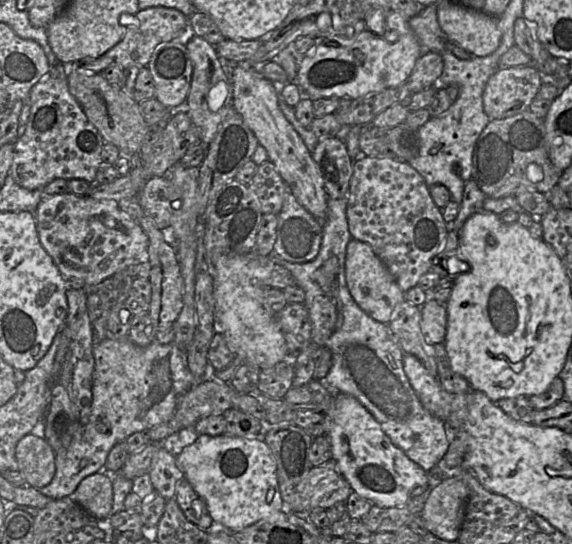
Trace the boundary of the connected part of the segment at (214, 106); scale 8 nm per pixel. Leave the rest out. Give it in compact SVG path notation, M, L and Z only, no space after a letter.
M195 34L186 48L193 65L190 92L187 97L188 115L199 129L201 142L210 144L223 119L233 107L233 86L230 79L230 69L233 66L228 66L221 59L212 44Z

